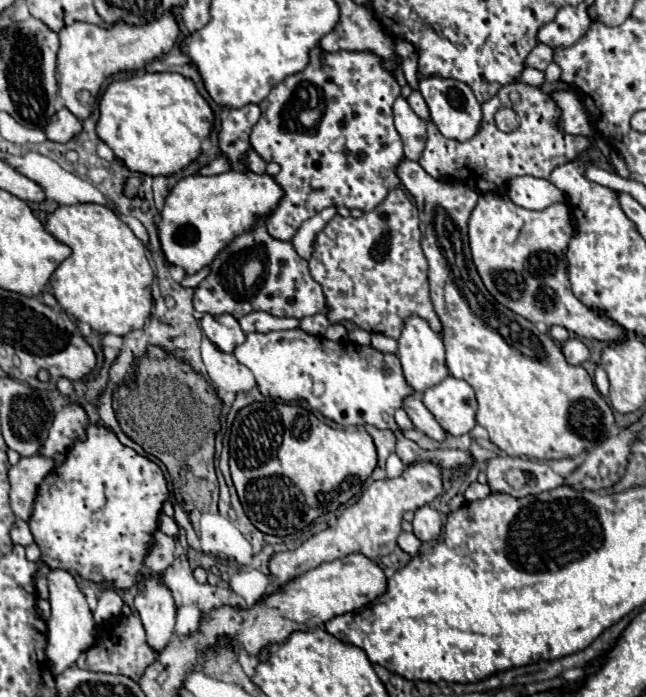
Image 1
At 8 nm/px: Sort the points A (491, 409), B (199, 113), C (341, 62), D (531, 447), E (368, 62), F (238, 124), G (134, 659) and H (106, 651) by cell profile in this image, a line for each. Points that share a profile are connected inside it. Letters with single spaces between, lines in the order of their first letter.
A D
B
C E
F
G H

